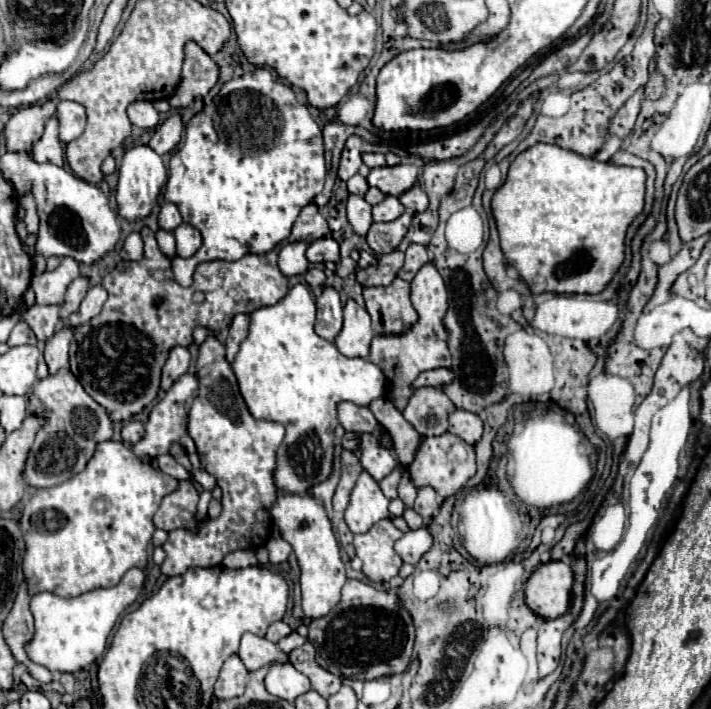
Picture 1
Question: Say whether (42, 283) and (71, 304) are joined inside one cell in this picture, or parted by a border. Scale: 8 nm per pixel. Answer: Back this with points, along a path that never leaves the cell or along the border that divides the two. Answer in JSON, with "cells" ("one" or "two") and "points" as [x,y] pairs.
{"cells":"two","points":[[60,305],[64,302],[64,297],[67,288],[71,285],[71,282],[79,278],[80,275]]}

